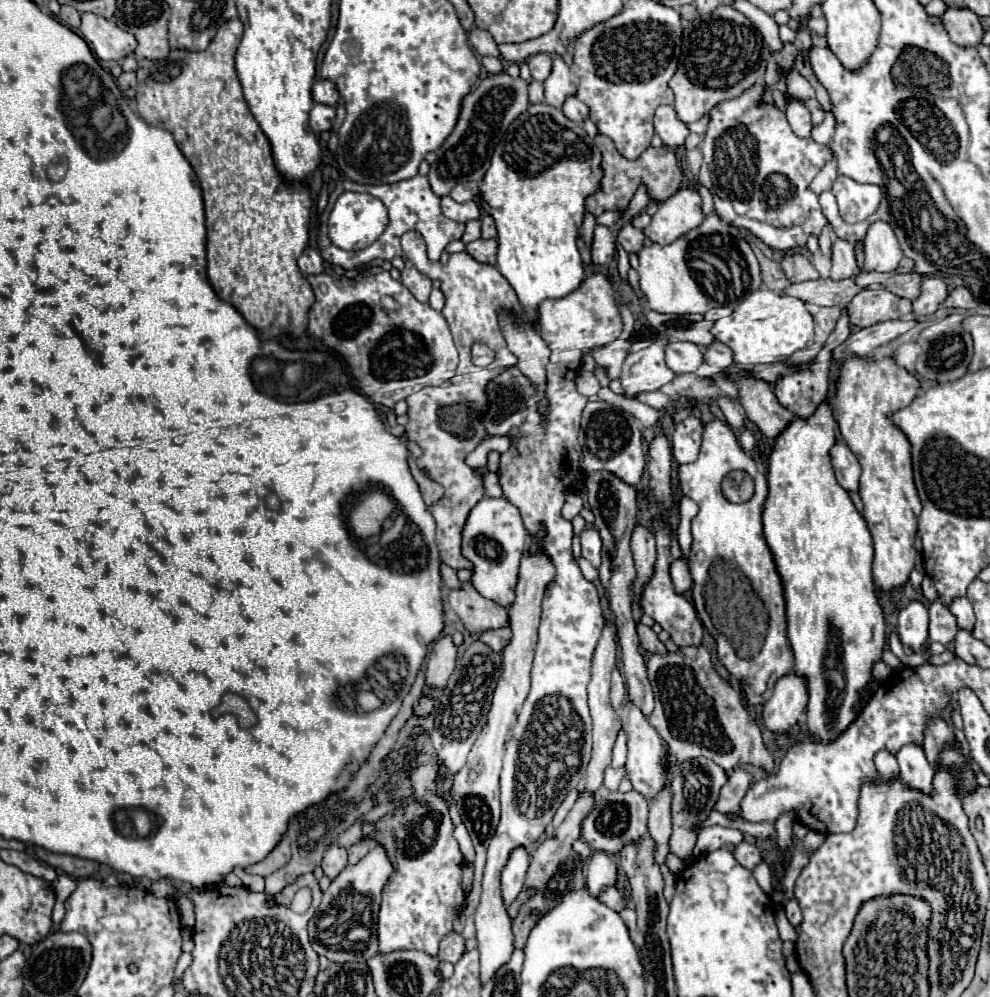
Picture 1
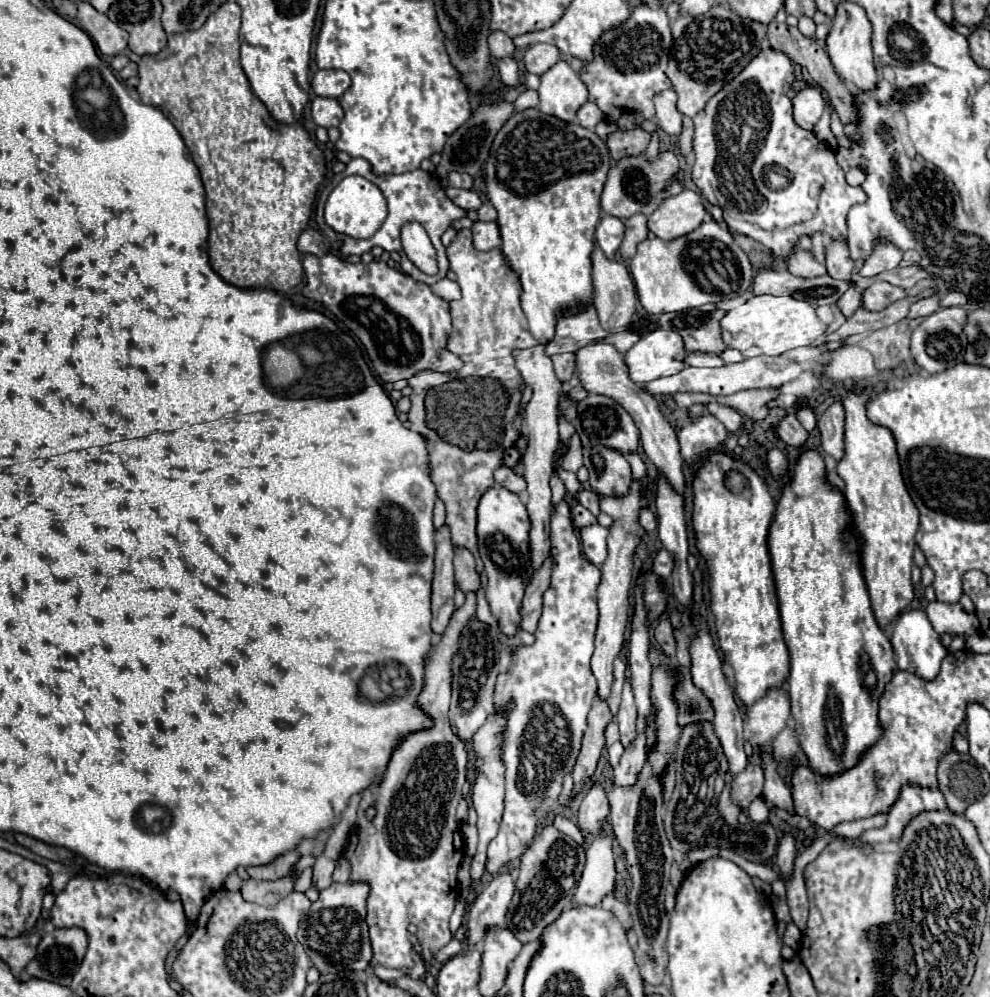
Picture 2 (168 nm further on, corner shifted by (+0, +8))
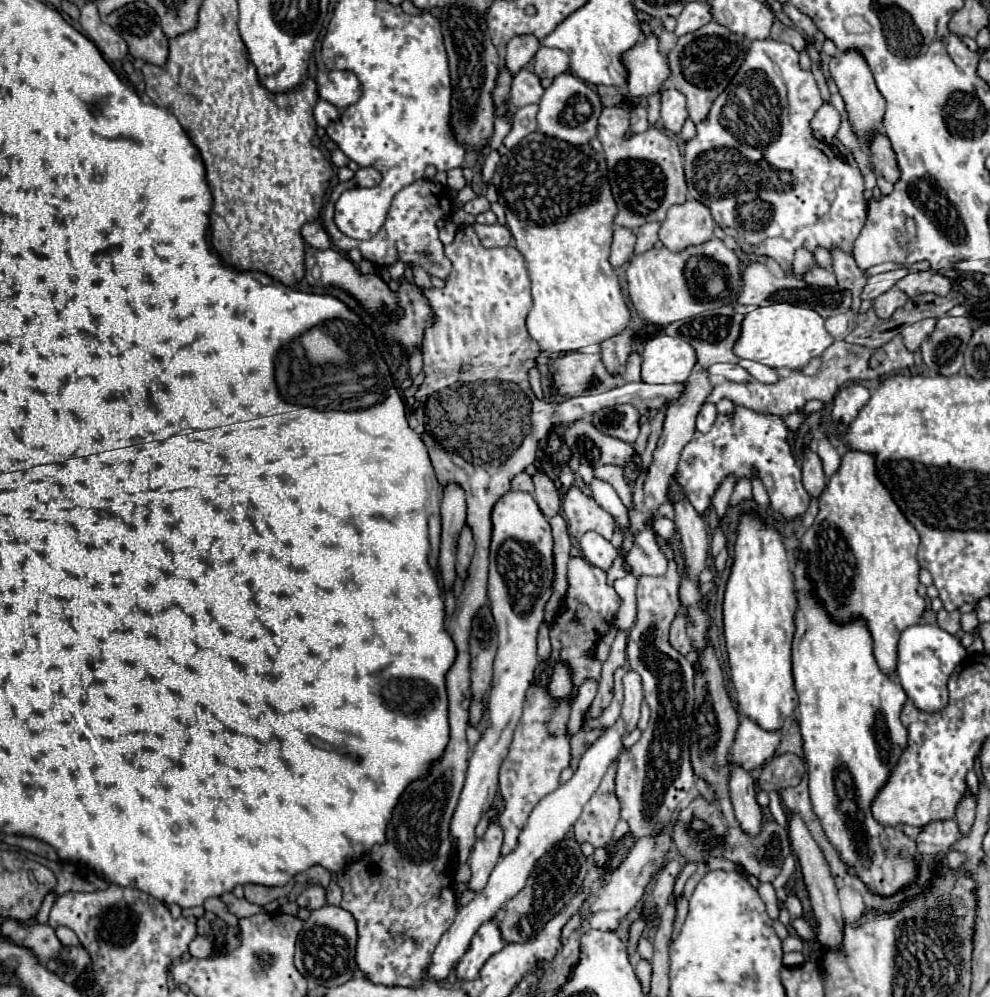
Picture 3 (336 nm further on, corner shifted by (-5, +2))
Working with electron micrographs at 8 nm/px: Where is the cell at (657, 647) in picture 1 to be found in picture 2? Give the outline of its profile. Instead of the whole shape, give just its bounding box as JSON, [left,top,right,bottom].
[653,619,675,655]

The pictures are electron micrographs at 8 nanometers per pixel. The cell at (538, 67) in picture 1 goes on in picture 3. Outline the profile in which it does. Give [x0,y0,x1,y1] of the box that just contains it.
[534,47,568,79]

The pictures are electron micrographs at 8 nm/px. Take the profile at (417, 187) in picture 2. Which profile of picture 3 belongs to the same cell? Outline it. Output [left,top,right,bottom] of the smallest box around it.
[324,167,452,279]

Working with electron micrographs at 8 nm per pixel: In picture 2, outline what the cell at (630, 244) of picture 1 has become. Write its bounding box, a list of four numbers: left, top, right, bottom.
[619,215,647,261]

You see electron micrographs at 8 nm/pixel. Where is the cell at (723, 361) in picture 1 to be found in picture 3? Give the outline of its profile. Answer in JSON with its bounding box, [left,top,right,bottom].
[738,359,780,383]

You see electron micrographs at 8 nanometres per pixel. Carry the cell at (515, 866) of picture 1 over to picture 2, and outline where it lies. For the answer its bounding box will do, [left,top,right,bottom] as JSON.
[467,871,515,945]

